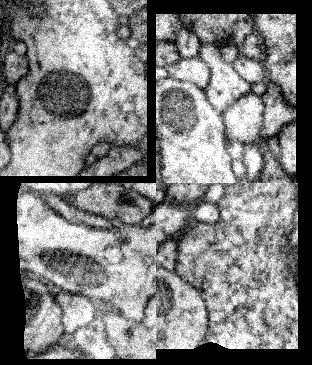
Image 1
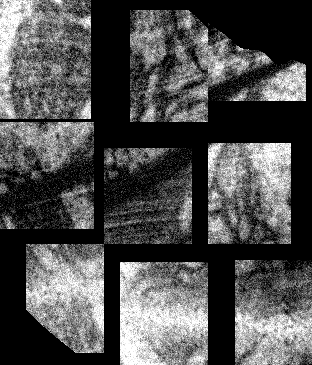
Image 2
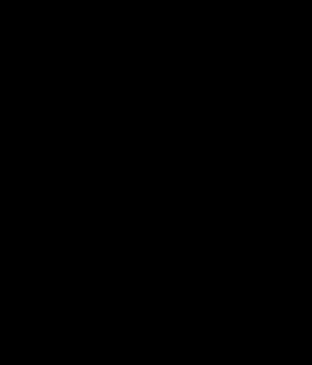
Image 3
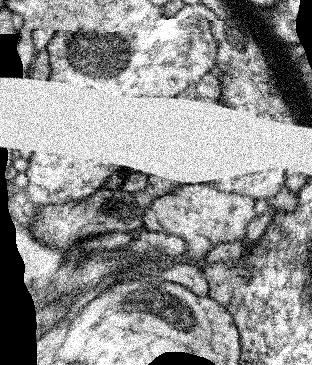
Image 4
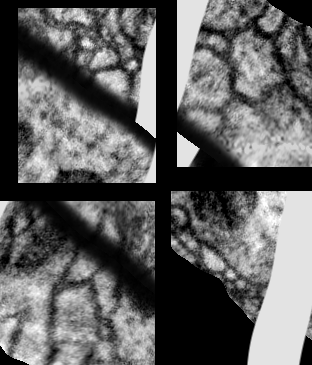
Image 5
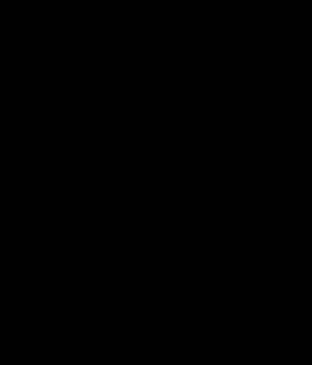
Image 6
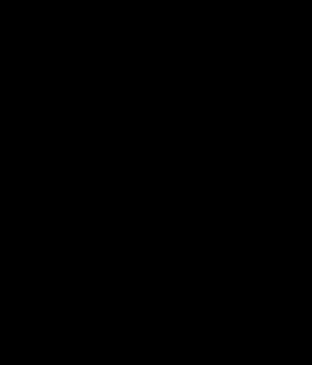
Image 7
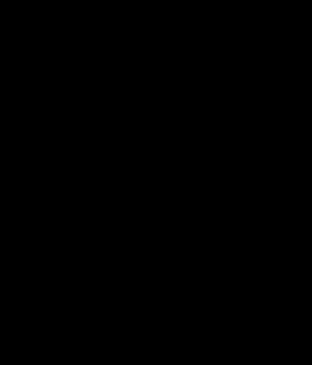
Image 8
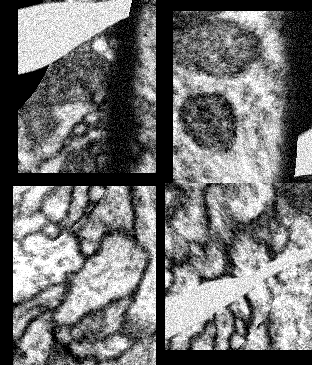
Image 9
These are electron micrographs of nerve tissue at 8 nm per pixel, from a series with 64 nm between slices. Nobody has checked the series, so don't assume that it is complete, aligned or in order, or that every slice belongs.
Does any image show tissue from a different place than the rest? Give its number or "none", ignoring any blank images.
2

